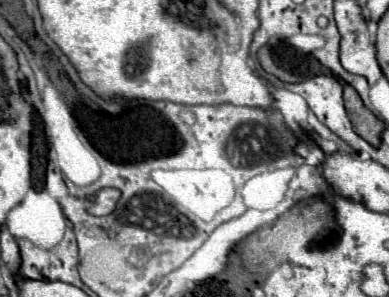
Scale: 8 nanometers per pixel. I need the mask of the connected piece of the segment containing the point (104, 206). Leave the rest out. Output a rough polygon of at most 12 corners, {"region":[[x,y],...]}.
{"region":[[116,188],[96,194],[88,212],[94,216],[112,214],[120,194]]}

